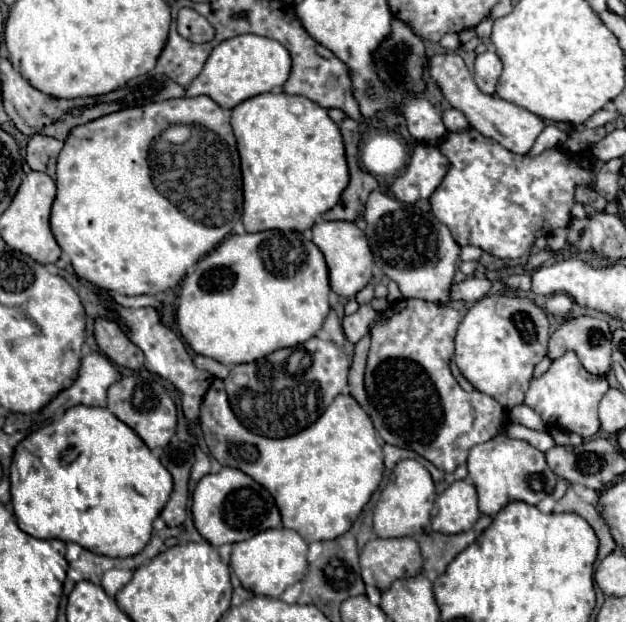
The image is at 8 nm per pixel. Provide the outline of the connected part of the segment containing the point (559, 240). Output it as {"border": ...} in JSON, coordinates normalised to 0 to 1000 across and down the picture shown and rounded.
{"border":[[[906,367],[883,370],[883,373],[874,379],[877,404],[887,405],[887,402],[903,399],[903,395],[906,395],[906,376],[909,376],[909,370],[906,370]]]}

